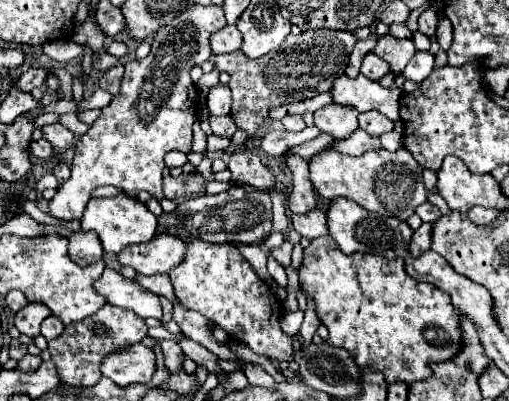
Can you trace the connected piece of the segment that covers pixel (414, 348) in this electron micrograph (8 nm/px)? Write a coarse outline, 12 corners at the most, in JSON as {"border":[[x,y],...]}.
{"border":[[304,249],[328,343],[388,383],[460,349],[450,295],[404,259]]}

